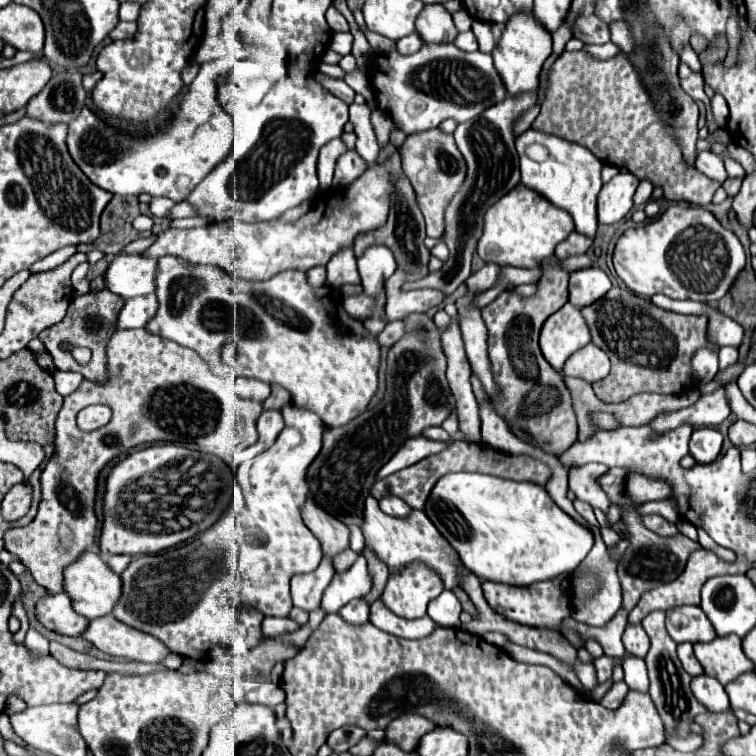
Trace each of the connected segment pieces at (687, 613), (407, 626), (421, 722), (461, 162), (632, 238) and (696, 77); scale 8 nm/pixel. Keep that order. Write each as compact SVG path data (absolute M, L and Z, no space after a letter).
M680 606L666 612L666 630L676 644L710 642L716 638L714 628L700 606Z
M374 602L370 606L370 624L398 638L424 638L438 628L438 624L430 616L418 620L398 618L396 614L390 614L390 610L382 606L382 602Z
M402 714L388 724L384 740L392 742L404 752L414 752L420 738L434 728L436 724L430 722L428 718L422 718L420 714Z
M438 128L406 136L404 146L400 148L404 174L414 186L418 208L426 220L426 234L430 238L440 238L444 234L444 212L450 204L450 198L462 188L466 178L466 160L458 146L454 144L452 134L444 134Z
M670 206L652 222L628 228L618 238L612 260L616 274L642 298L664 294L676 300L714 304L744 268L746 254L734 232L726 230L708 210Z
M680 64L680 84L686 94L690 94L694 100L706 100L706 94L704 94L704 78L702 74L696 74L692 72L686 64Z

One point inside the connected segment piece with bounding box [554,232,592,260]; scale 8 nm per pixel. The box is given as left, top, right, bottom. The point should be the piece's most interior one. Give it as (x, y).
(574, 244)

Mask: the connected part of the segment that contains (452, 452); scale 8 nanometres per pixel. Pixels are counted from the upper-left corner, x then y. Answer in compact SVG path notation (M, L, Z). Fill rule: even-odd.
M454 442L450 448L442 450L440 454L434 454L434 456L428 456L420 462L416 462L414 466L408 466L400 472L394 472L392 476L386 476L382 478L380 482L374 482L372 486L372 496L376 500L380 500L382 496L390 496L390 498L382 498L380 500L380 510L388 516L398 516L398 518L406 518L406 514L410 514L410 508L416 508L416 510L422 510L424 504L426 504L426 498L432 490L432 486L438 482L438 478L442 478L444 474L448 472L482 472L482 474L490 474L490 476L498 476L498 478L508 478L508 480L526 480L526 482L534 482L534 484L542 484L546 486L546 482L550 480L552 472L550 468L540 462L540 460L534 460L534 458L528 458L528 456L512 456L512 454L506 454L506 452L498 452L486 444L468 444L468 442Z

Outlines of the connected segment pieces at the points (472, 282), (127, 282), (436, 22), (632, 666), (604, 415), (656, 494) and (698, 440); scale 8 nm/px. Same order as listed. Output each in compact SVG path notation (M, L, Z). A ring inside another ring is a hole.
M486 263L480 270L472 273L466 280L466 286L472 291L486 292L492 288L499 278L500 267L494 263Z
M118 254L104 274L106 288L122 300L150 294L154 290L154 266L156 260L152 258Z
M428 4L426 10L422 10L418 16L416 30L424 44L452 44L458 36L452 14L442 4Z
M636 656L624 658L624 680L630 690L648 692L648 674L642 658L636 658Z
M598 412L598 414L594 414L594 416L592 416L592 422L594 422L596 428L608 430L608 432L614 432L614 430L618 430L618 428L622 426L622 424L614 418L614 414L608 414L608 412Z
M628 474L624 490L626 490L626 496L634 502L634 506L650 500L664 500L670 496L670 488L666 484L654 482L640 474Z
M696 428L690 438L690 454L698 464L710 464L718 458L722 434L714 428Z

